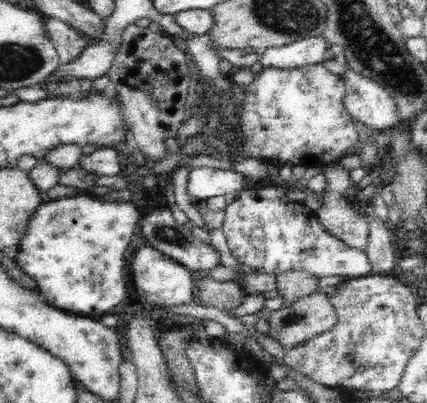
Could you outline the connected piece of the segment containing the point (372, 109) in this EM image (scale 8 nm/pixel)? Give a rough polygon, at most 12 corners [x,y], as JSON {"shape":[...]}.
{"shape":[[347,68],[343,108],[366,127],[400,123],[396,101]]}

